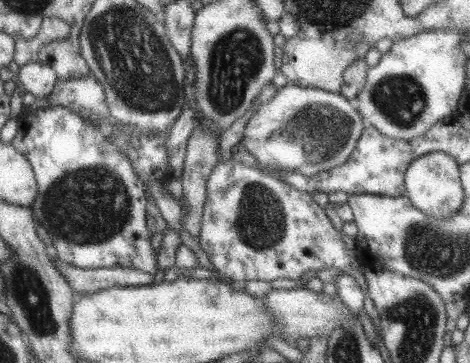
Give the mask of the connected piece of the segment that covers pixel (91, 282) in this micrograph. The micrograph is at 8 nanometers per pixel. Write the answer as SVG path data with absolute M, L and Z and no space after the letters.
M56 252L53 254L54 264L63 277L70 281L71 287L78 295L93 293L100 289L115 286L142 286L151 284L153 275L137 271L130 267L115 267L114 269L85 269L73 264L67 264Z

